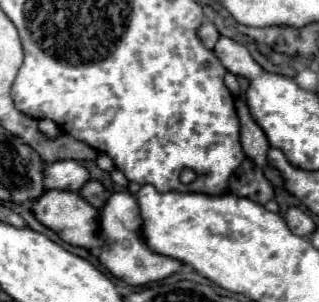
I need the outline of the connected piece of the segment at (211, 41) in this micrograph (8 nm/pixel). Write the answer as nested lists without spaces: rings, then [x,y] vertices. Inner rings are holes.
[[[201,24],[201,26],[197,28],[197,36],[199,36],[199,40],[203,42],[203,46],[211,50],[211,48],[215,46],[217,38],[219,38],[219,32],[217,32],[217,28],[215,28],[213,24]]]

